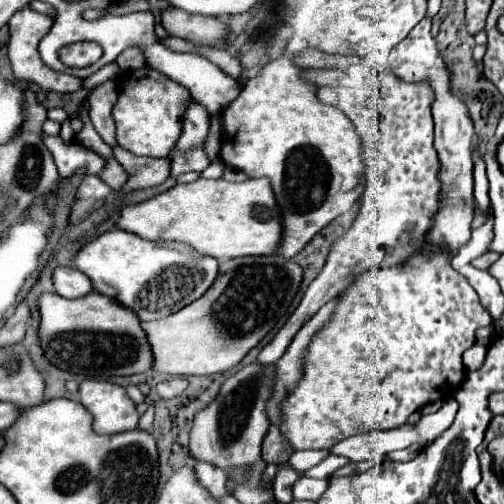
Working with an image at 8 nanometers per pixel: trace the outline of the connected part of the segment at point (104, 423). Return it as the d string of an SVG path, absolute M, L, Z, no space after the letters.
M86 379L80 383L80 403L94 415L96 433L122 433L136 429L138 411L134 401L126 395L122 385L98 379Z

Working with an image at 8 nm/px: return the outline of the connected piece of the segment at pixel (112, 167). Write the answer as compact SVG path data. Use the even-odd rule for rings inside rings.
M110 157L110 159L106 159L106 165L104 165L104 169L98 173L98 177L100 177L108 187L112 187L114 191L118 191L118 189L126 183L128 173L122 169L122 165L118 165L118 161L114 161L114 159Z

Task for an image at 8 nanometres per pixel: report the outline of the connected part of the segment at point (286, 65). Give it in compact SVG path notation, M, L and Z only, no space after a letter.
M290 55L270 61L242 87L240 95L224 109L222 125L222 161L244 171L248 177L268 177L272 183L284 217L284 239L280 245L282 257L292 259L314 233L352 209L358 201L358 191L362 195L366 185L366 181L362 181L362 149L352 121L340 109L318 101L316 85L300 79L300 69L290 61Z

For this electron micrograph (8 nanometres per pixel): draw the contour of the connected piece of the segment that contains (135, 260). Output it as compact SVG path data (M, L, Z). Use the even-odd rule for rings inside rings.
M112 229L84 245L74 257L74 267L90 277L94 291L108 295L132 309L142 321L168 317L202 297L218 275L218 261L200 255L186 243L156 243L134 233Z

